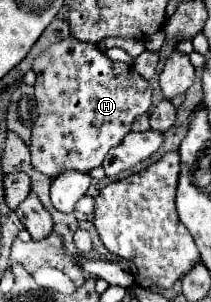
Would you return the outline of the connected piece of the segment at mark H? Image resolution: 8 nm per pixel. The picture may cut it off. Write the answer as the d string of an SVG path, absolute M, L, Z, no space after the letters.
M72 37L50 45L34 59L38 119L32 129L32 165L44 175L64 171L90 173L102 167L112 147L130 133L134 119L150 107L150 85L132 65L112 61L94 43L78 43Z

